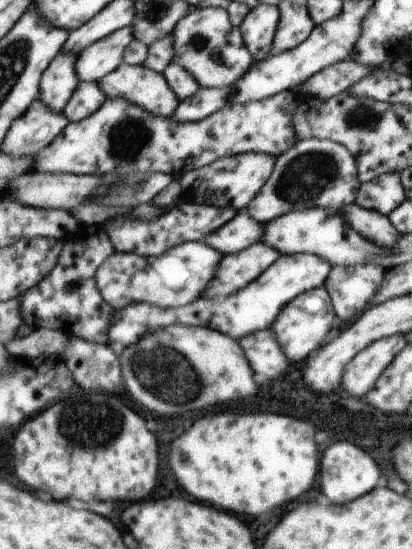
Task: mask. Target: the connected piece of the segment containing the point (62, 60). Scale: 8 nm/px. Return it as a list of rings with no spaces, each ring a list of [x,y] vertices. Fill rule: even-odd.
[[[59,51],[42,72],[38,101],[47,105],[53,112],[64,112],[67,101],[79,83],[75,73],[77,57],[74,54]]]

